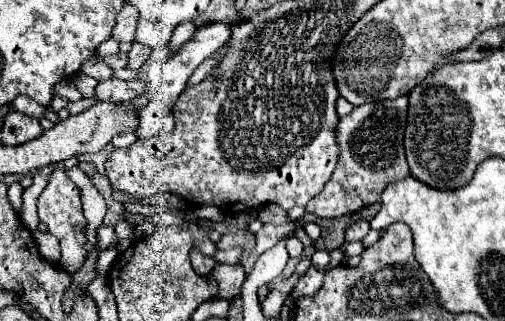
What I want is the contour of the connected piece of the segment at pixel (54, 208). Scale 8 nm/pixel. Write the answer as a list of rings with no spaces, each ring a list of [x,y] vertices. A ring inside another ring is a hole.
[[[57,166],[51,176],[49,176],[49,182],[45,186],[45,190],[41,192],[39,196],[39,218],[41,222],[47,224],[49,232],[53,236],[59,238],[61,242],[61,264],[67,272],[77,272],[81,270],[85,258],[87,258],[87,252],[85,252],[85,242],[87,242],[87,236],[85,236],[85,230],[87,230],[87,220],[83,216],[83,208],[81,208],[81,198],[79,198],[79,188],[69,180],[69,176],[65,174],[65,170],[61,166]]]

